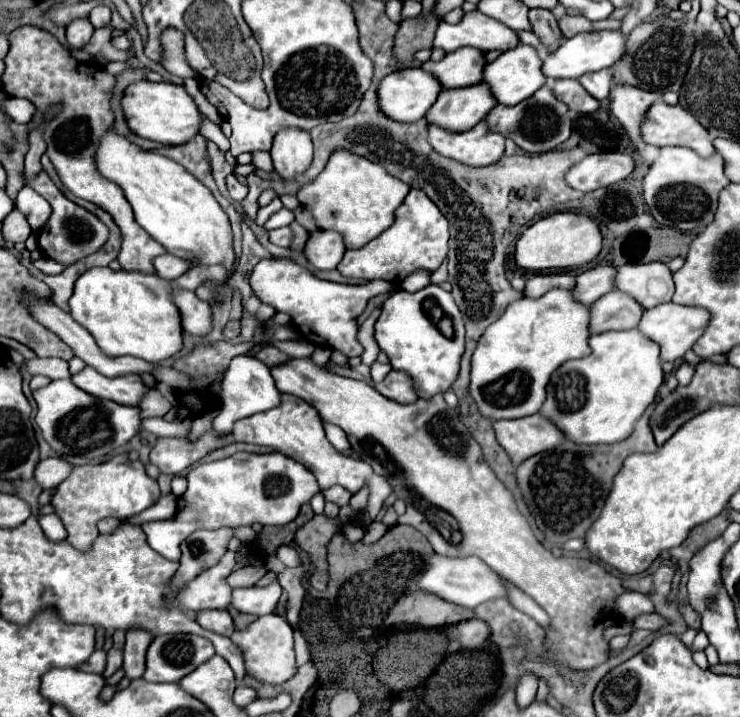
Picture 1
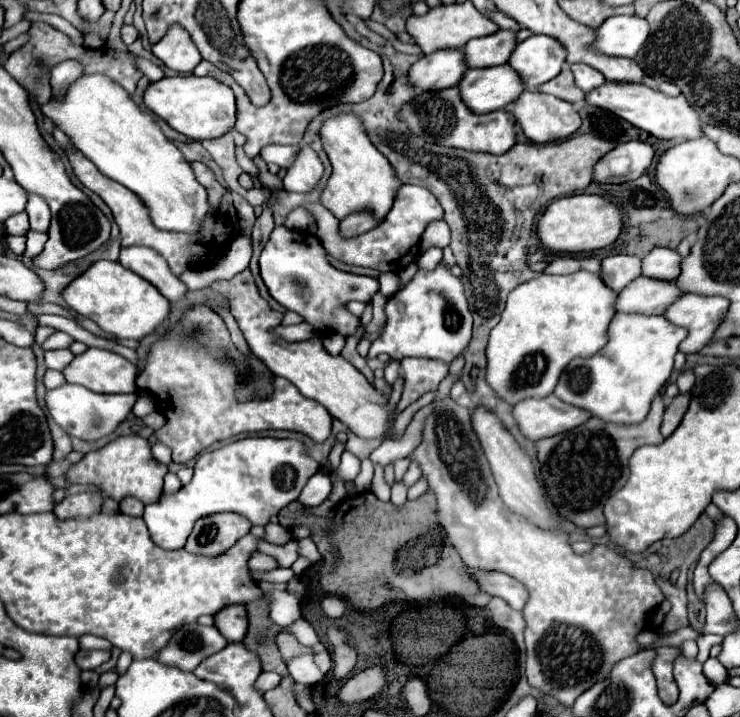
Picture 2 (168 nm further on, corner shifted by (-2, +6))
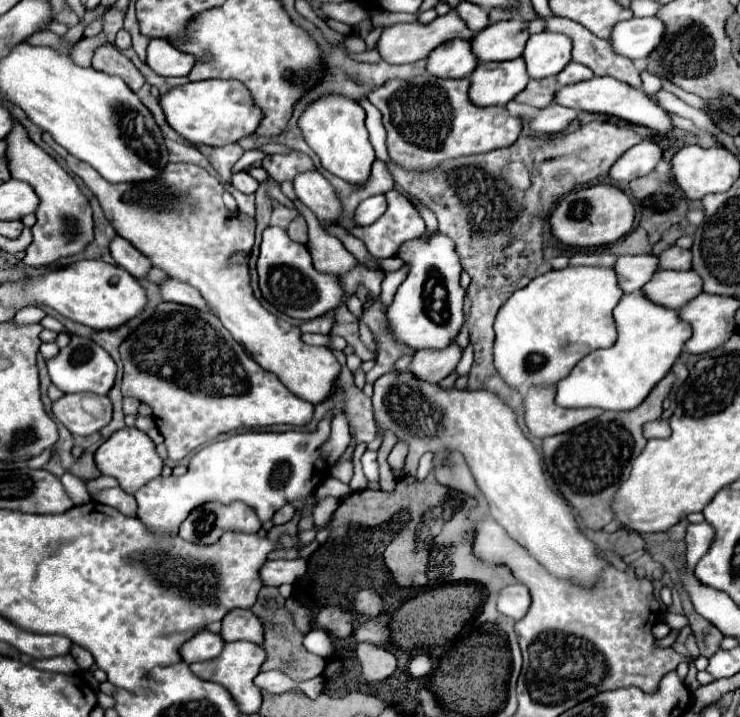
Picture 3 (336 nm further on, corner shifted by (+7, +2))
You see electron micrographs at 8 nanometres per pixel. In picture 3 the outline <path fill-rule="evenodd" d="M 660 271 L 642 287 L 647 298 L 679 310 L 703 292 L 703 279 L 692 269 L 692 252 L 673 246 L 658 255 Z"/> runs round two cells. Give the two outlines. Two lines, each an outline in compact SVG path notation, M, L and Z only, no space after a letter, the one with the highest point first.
M673 246L661 252L658 257L660 260L660 269L685 271L692 268L692 252L690 249Z
M692 268L685 271L660 269L642 291L654 303L679 310L703 292L703 285L703 279Z

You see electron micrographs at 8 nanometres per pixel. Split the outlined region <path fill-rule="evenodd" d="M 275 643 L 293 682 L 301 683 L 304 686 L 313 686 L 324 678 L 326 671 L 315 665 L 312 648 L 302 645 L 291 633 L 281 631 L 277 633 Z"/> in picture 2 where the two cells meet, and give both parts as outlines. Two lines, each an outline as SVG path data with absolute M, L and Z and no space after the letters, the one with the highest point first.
M279 631L277 633L277 637L275 638L275 643L281 653L281 657L283 657L283 661L285 662L292 660L293 657L301 655L301 653L313 653L312 648L302 645L292 636L291 633Z
M311 652L301 653L301 655L285 662L293 682L301 683L304 686L313 686L324 678L326 671L315 665L313 656L314 653Z

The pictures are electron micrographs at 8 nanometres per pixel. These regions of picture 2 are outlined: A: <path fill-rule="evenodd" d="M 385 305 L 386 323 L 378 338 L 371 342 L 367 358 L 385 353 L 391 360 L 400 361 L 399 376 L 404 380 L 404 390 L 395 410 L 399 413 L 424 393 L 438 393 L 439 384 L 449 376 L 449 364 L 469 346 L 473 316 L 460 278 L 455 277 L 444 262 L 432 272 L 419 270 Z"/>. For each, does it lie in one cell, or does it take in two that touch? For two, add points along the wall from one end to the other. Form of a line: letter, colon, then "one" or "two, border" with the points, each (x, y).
A: two, border (400, 361), (405, 357), (415, 356), (443, 360), (448, 364)

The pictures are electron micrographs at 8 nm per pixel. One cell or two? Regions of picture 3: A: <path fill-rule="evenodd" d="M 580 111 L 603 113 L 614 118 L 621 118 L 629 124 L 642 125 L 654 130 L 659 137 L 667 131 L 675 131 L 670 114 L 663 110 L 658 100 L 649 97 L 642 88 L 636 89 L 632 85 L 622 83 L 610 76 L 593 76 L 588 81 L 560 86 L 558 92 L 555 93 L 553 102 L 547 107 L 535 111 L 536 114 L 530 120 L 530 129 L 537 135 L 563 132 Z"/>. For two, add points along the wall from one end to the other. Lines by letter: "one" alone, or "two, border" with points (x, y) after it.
A: two, border (551, 102), (566, 106), (580, 110)

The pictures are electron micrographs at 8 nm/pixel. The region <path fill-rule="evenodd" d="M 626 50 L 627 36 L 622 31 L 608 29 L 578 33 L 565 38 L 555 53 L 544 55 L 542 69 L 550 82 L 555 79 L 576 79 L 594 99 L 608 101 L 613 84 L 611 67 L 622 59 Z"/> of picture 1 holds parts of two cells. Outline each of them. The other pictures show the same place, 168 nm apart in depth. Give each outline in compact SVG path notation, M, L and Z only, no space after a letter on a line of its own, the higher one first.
M608 29L578 33L574 37L565 38L555 53L544 55L542 69L550 82L555 79L578 80L585 73L611 68L622 59L626 50L627 36L622 31Z
M609 68L593 73L585 73L577 81L584 87L587 94L597 99L597 101L608 101L613 84L613 70Z

